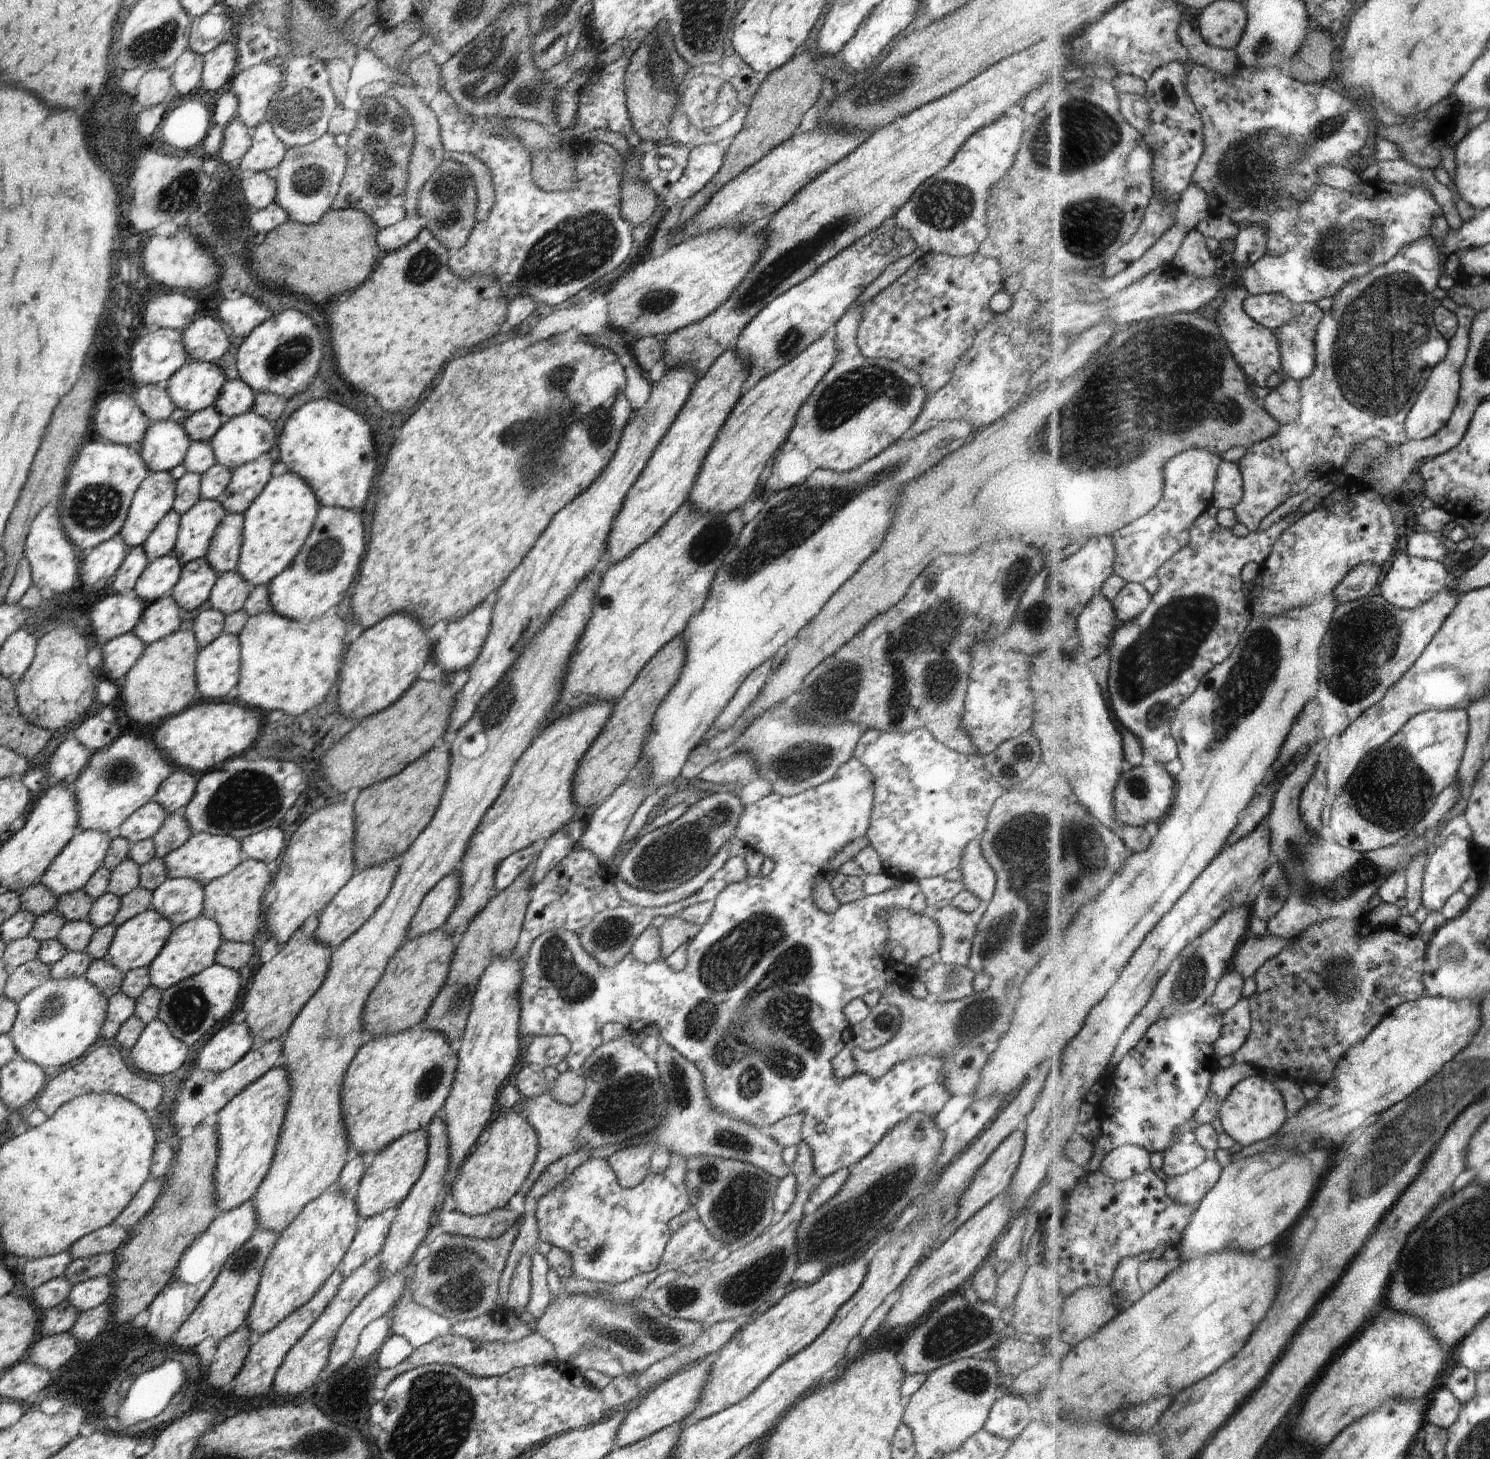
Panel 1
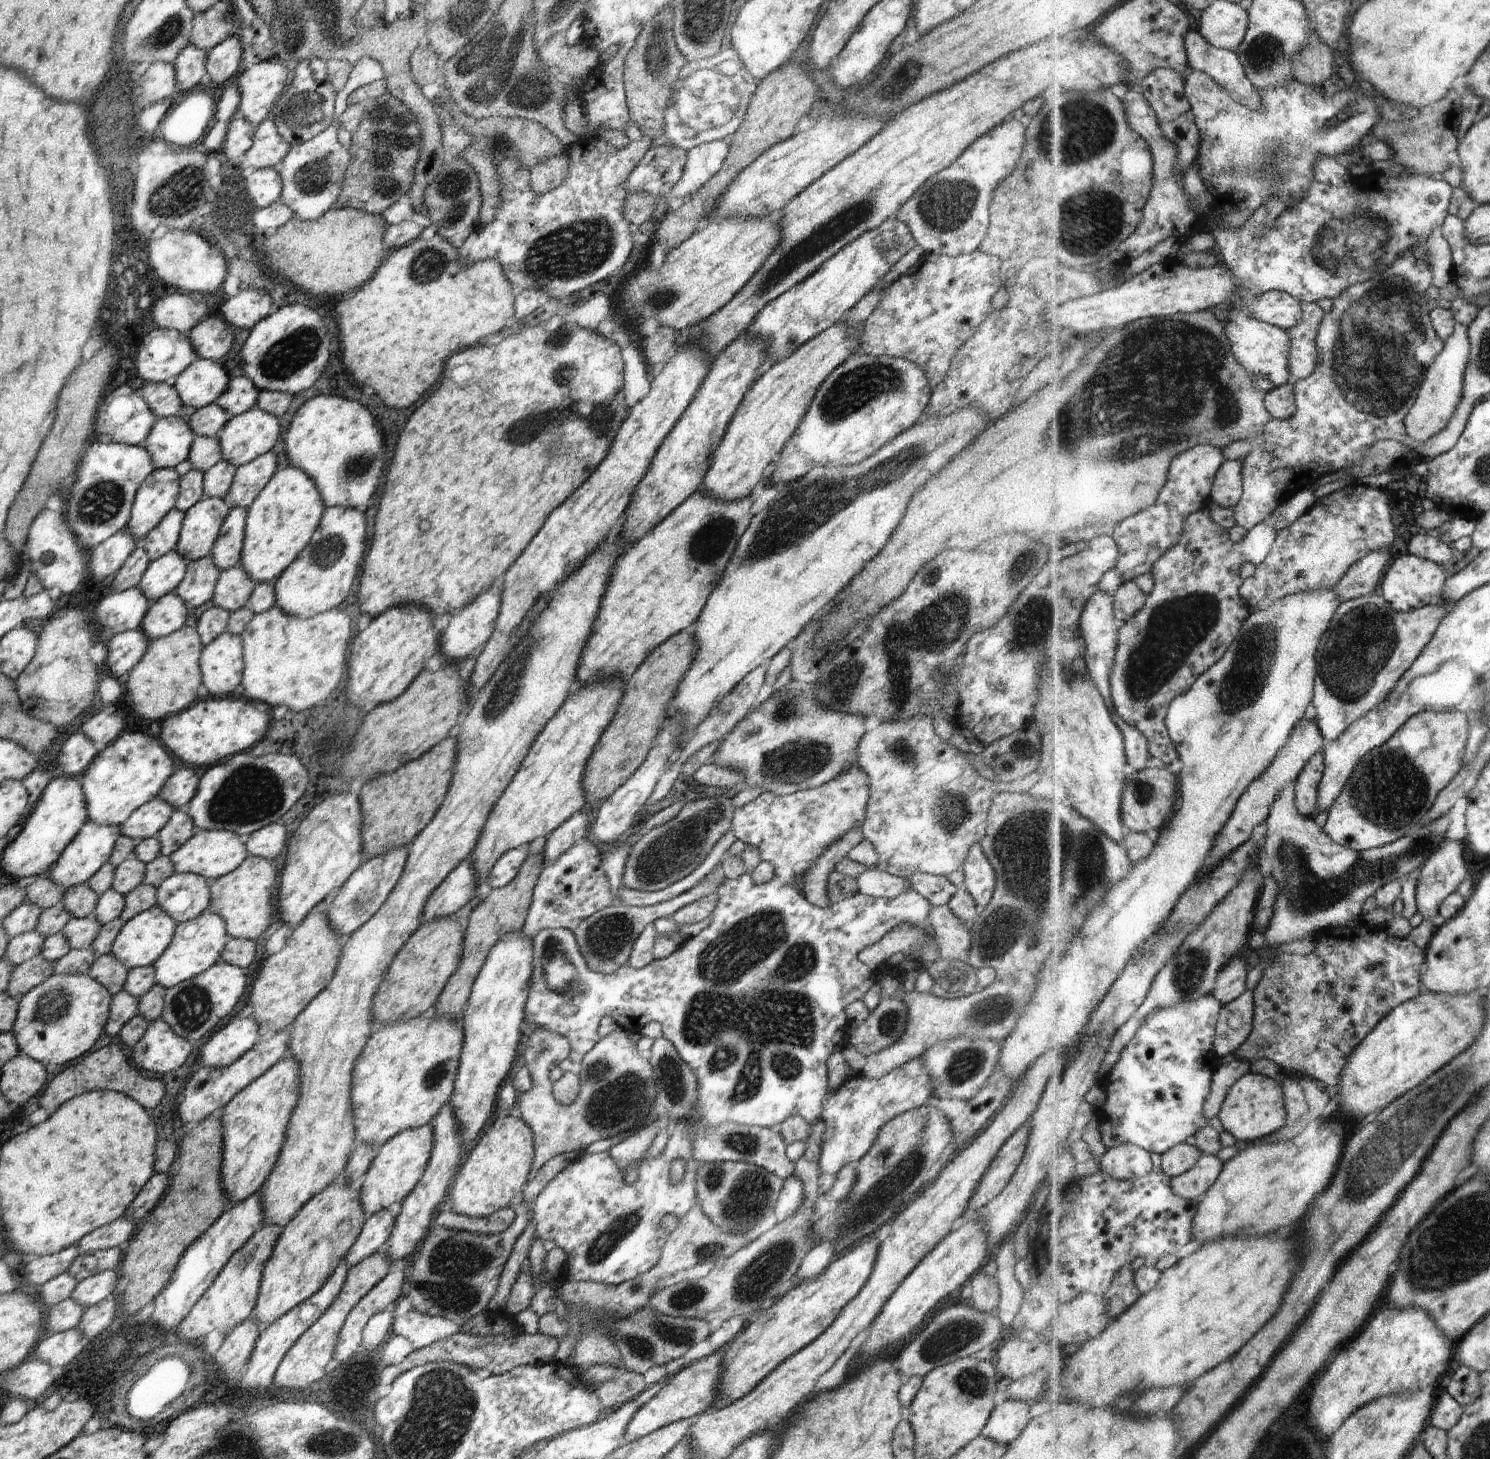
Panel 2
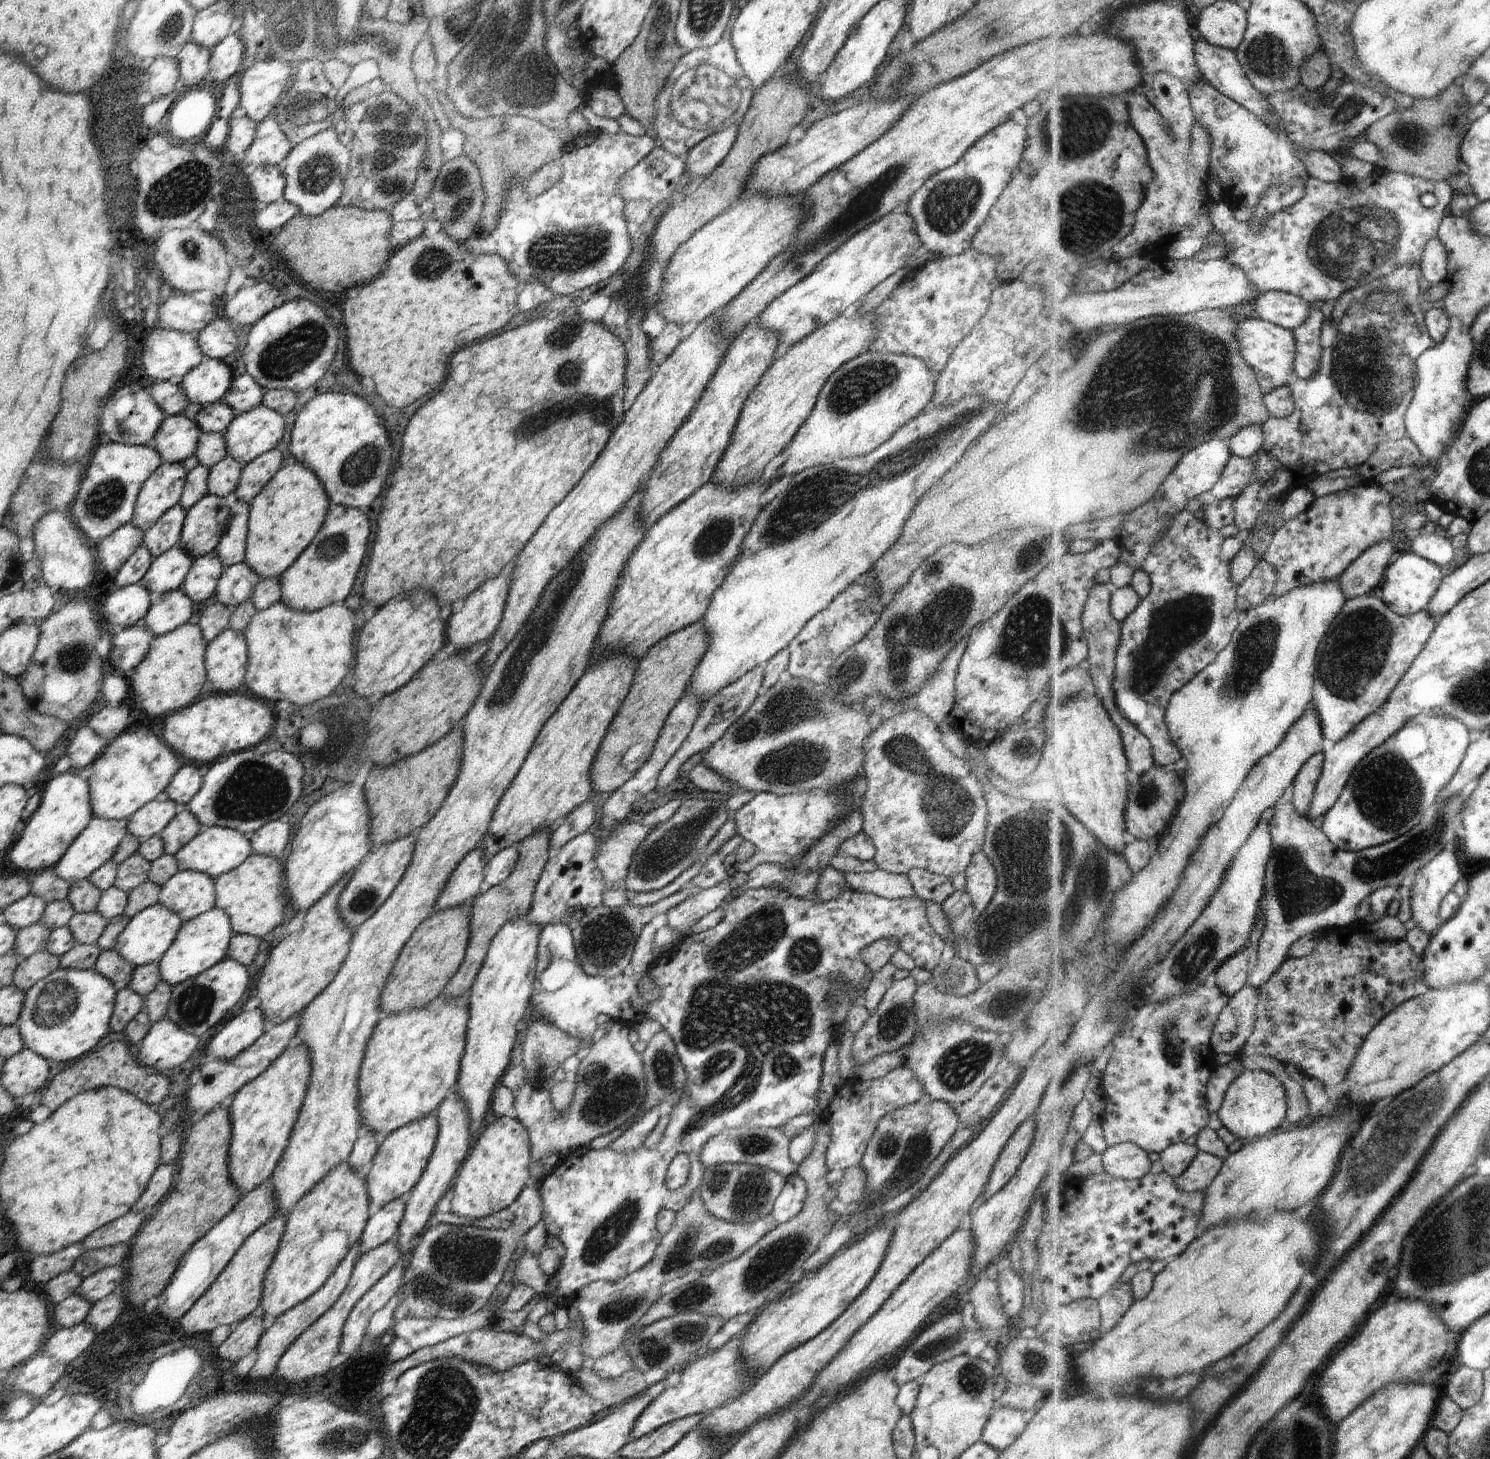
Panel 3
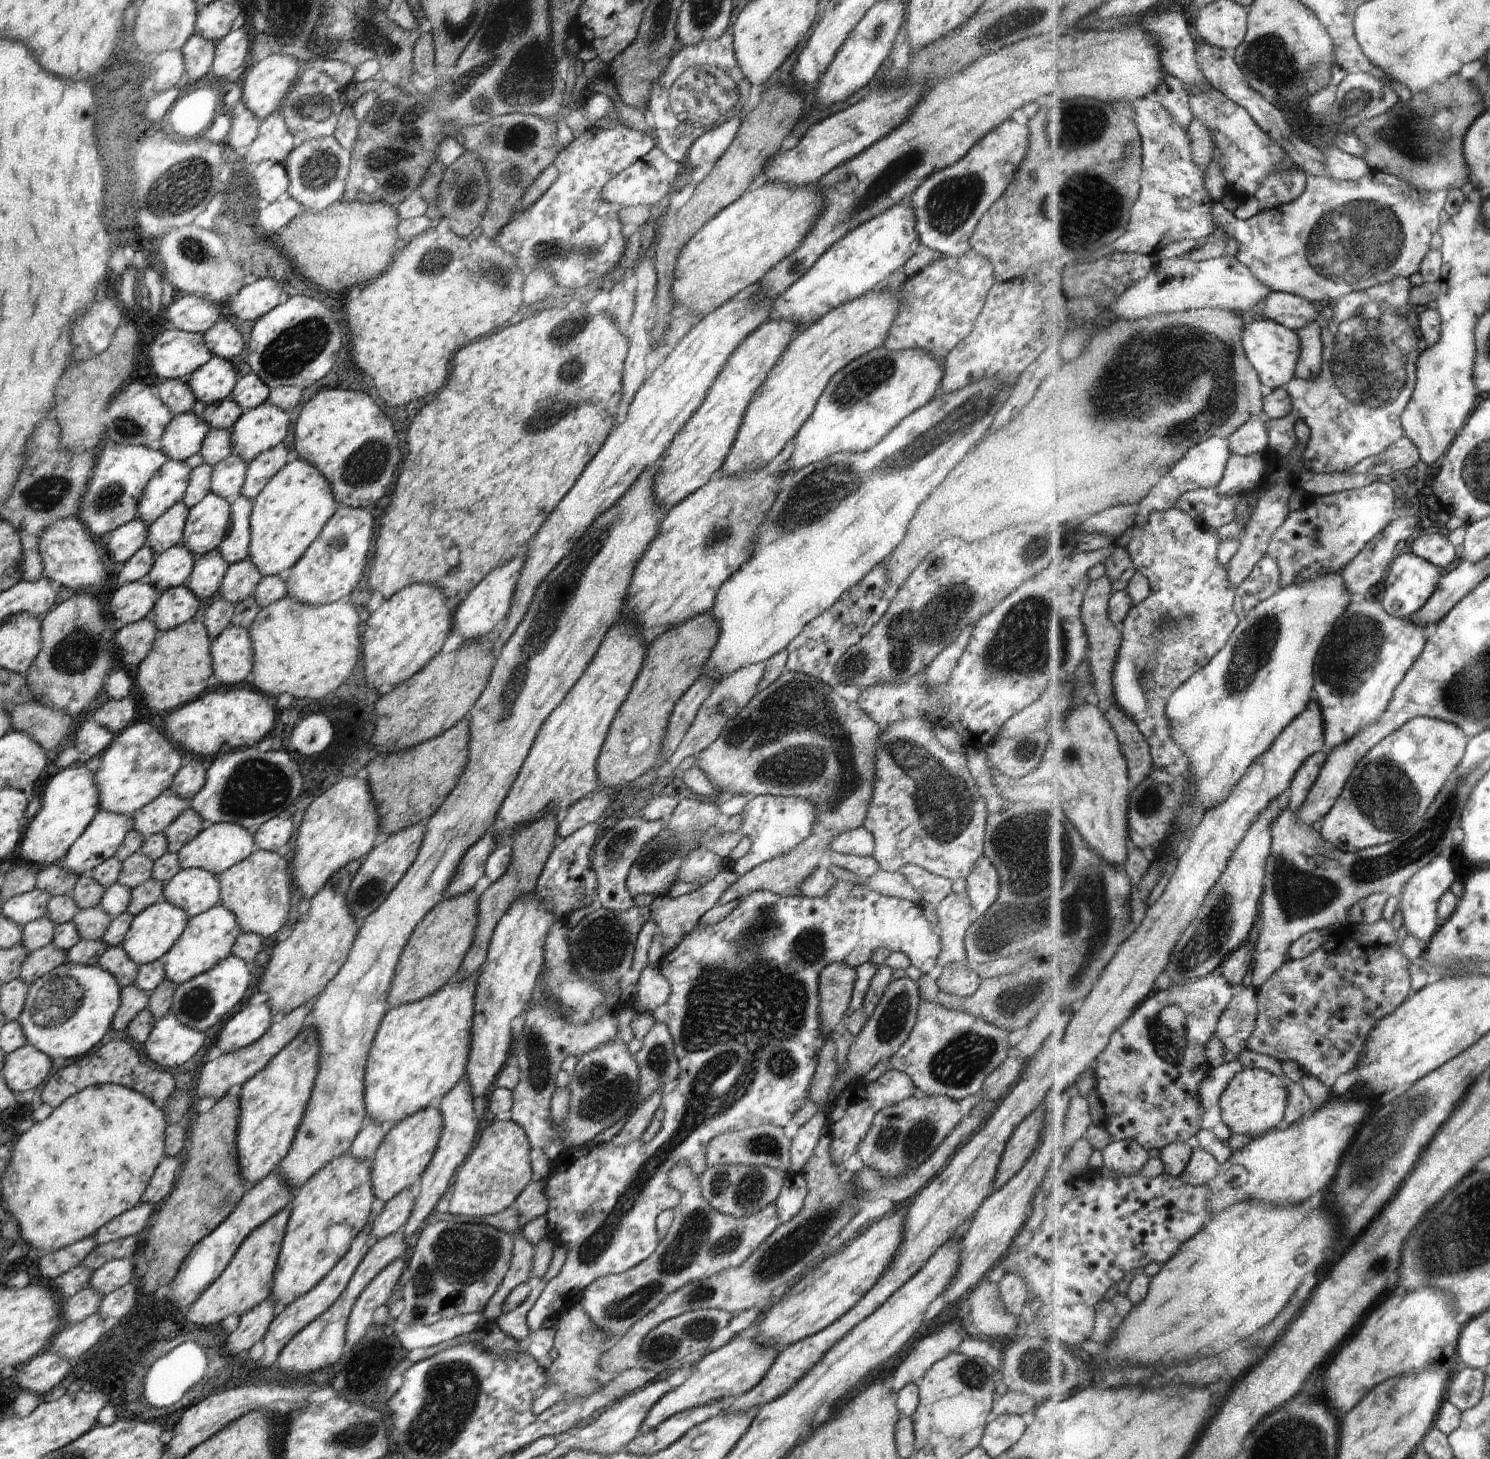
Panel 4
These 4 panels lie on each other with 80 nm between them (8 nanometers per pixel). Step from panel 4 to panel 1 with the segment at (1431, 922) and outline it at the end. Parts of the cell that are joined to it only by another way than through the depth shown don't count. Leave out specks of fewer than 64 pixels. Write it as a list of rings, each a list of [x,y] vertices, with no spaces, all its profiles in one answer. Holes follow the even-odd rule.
[[[1454,833],[1447,840],[1439,843],[1429,857],[1423,886],[1423,904],[1430,912],[1432,910],[1442,912],[1448,900],[1468,882],[1470,874],[1474,872],[1472,843],[1470,839],[1462,838]]]

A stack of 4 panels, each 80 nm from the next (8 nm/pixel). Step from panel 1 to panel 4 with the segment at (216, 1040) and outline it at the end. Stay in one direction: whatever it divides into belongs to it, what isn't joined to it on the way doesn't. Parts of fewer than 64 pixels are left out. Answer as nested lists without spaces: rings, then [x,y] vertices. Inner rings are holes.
[[[267,1002],[248,1005],[224,1024],[218,1034],[217,1047],[224,1055],[247,1047],[270,1028],[271,1022],[272,1013]]]

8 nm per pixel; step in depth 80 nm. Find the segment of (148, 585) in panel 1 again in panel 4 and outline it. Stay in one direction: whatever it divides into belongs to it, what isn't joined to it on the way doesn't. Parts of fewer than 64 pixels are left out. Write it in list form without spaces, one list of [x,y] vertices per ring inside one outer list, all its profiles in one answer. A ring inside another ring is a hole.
[[[176,545],[156,556],[150,572],[142,579],[158,592],[186,584],[196,560],[184,545]]]

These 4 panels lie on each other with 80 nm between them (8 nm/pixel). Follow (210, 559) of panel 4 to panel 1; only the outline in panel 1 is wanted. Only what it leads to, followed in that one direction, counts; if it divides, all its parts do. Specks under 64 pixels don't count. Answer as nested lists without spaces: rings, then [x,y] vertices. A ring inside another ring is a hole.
[[[206,557],[183,565],[180,578],[170,591],[181,610],[192,612],[209,599],[210,591],[219,574],[209,565]]]

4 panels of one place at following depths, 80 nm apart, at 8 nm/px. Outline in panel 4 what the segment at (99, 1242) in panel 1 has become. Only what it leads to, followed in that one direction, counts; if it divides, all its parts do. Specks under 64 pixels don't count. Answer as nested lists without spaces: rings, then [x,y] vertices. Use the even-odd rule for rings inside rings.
[[[142,1203],[123,1212],[95,1232],[95,1241],[98,1245],[103,1245],[144,1231],[149,1226],[156,1208],[154,1205]]]

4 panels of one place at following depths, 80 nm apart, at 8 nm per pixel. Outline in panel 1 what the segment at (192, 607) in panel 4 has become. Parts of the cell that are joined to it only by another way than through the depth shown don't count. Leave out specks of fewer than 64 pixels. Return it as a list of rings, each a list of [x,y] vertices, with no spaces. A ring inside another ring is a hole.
[[[166,595],[146,605],[131,632],[148,646],[179,630],[180,612],[179,605]]]

